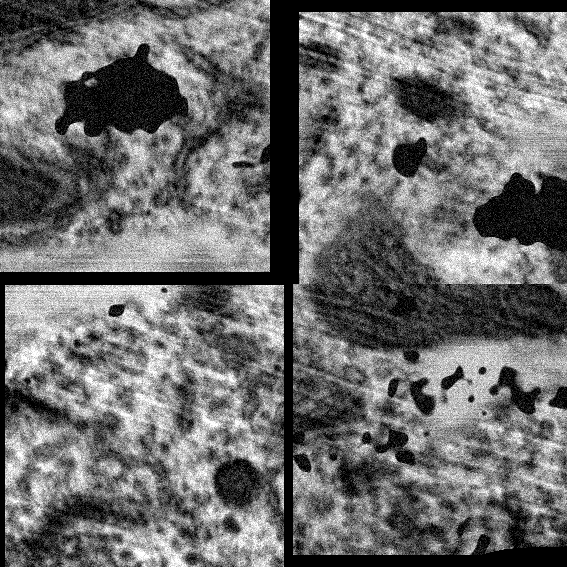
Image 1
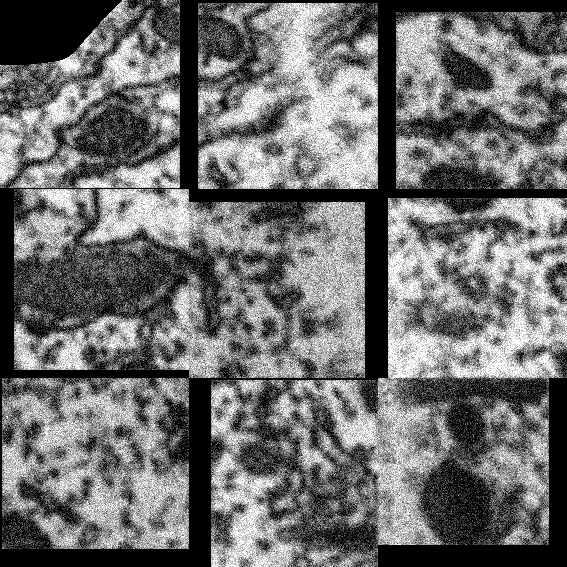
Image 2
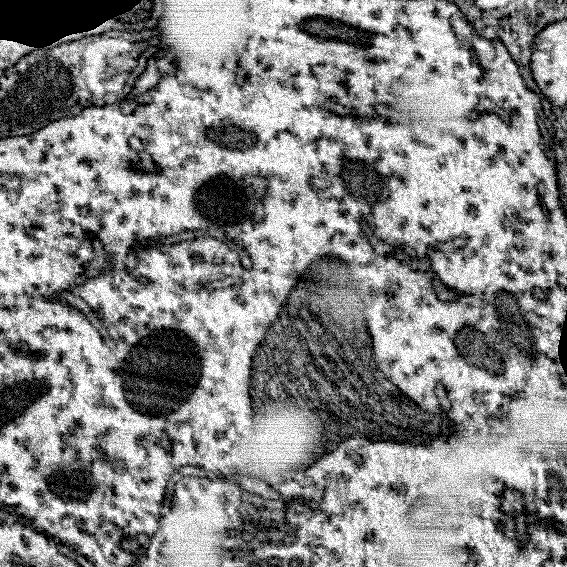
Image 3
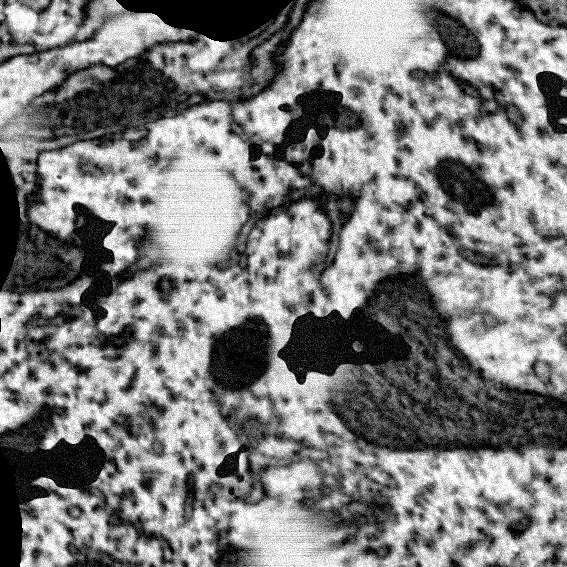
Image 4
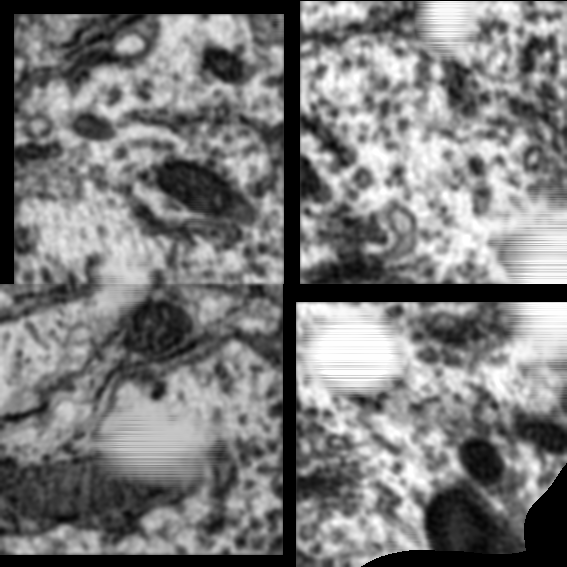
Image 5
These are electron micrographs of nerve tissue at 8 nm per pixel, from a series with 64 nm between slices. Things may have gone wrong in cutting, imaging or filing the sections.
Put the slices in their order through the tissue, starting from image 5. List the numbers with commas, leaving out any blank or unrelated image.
5, 2, 1, 4, 3

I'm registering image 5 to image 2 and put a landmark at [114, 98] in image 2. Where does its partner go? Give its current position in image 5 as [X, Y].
[153, 288]

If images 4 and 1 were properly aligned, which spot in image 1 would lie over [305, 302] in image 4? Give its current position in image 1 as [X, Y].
[243, 221]

